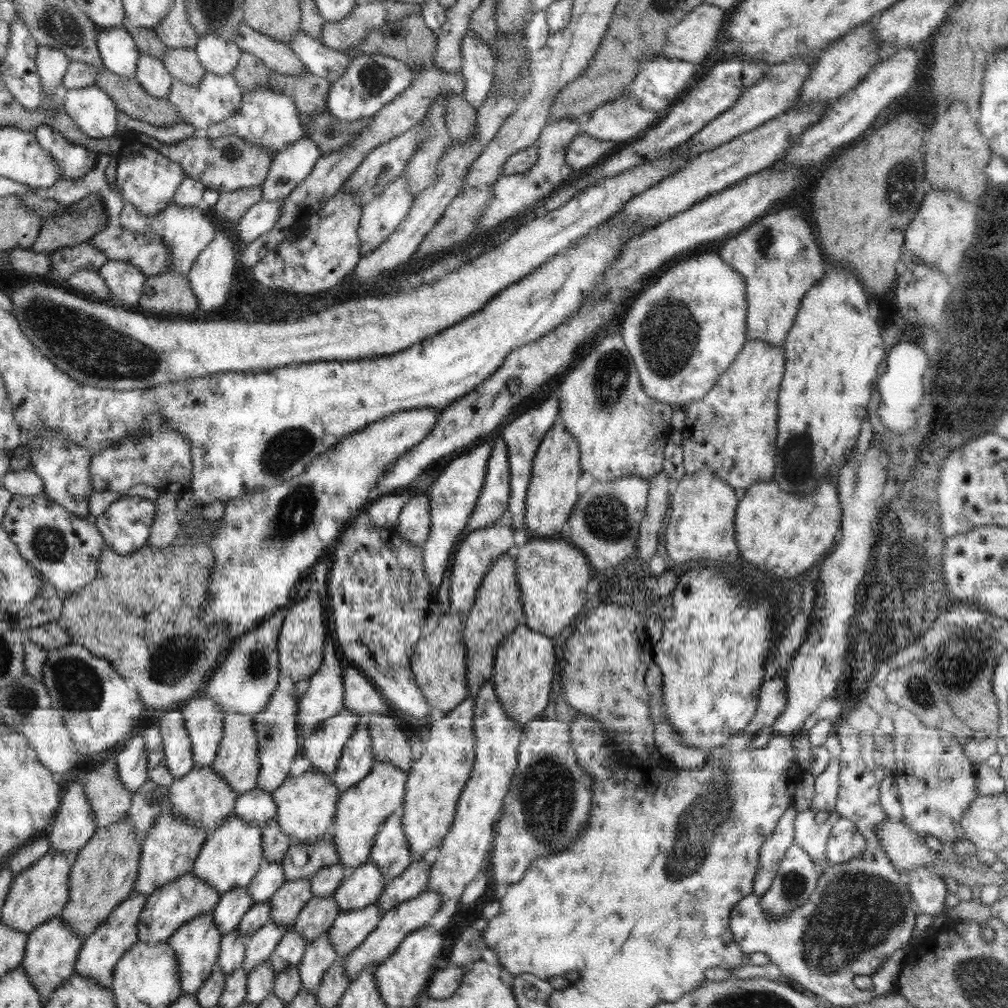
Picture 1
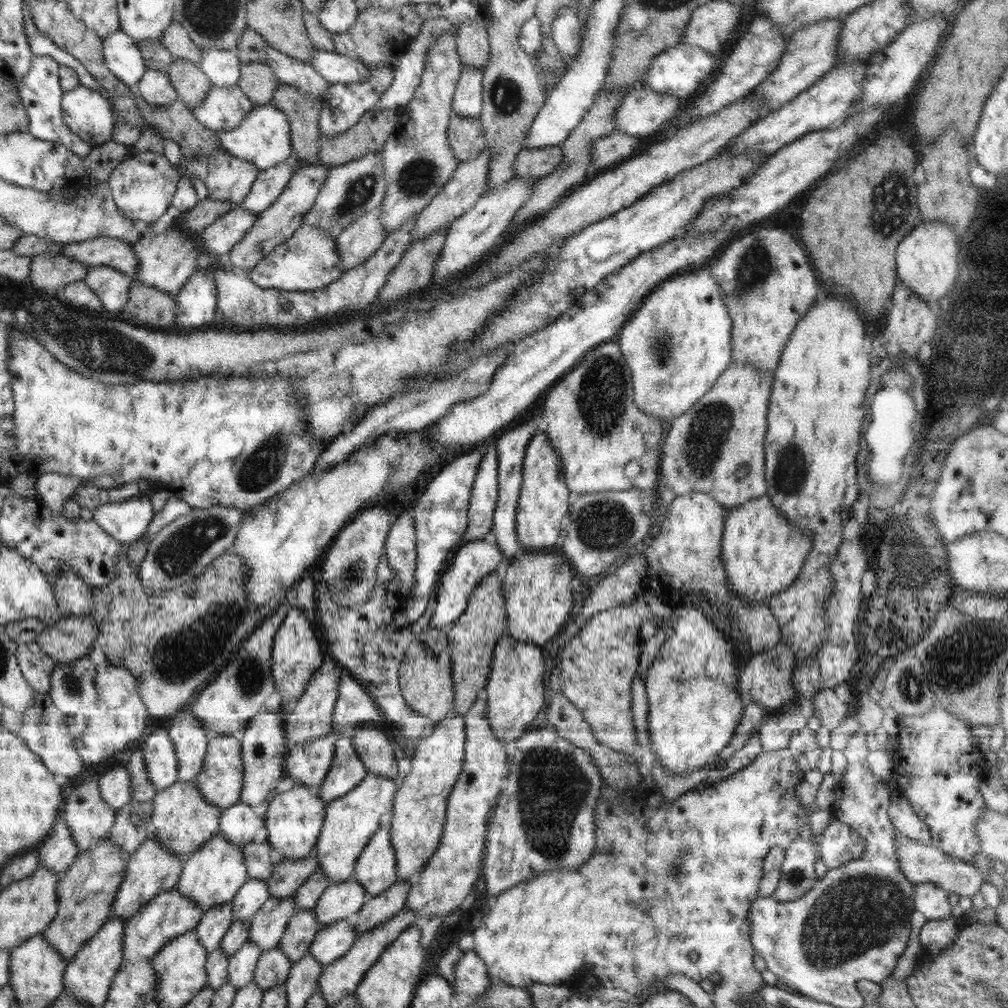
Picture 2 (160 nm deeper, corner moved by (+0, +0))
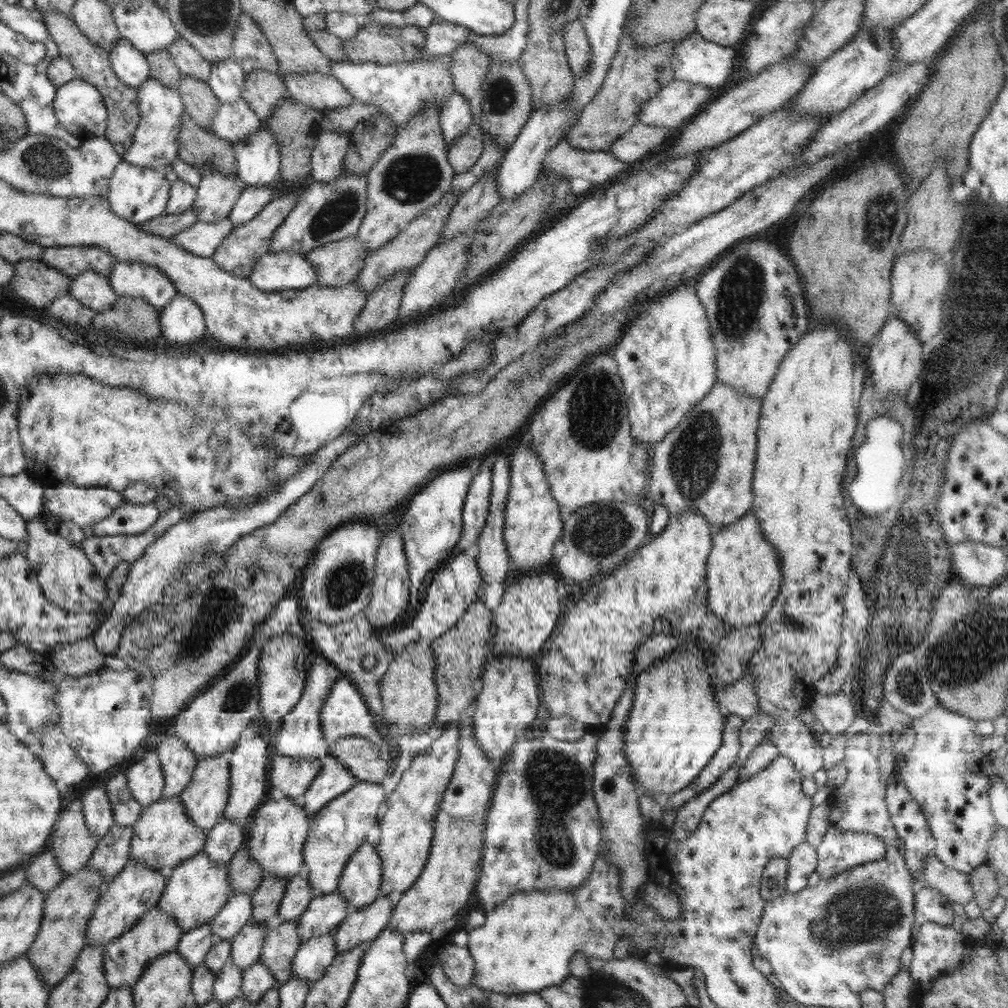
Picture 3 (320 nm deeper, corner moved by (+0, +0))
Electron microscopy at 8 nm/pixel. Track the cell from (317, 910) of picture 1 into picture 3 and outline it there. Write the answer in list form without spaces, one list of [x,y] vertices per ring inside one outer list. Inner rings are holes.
[[[297,920],[283,921],[276,928],[268,929],[266,939],[259,956],[259,962],[270,969],[274,976],[274,989],[282,986],[290,977],[293,958],[302,944],[298,937]]]

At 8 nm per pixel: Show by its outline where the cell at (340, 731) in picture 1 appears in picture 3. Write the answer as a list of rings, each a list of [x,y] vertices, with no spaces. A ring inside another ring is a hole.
[[[270,753],[270,790],[282,791],[288,799],[302,796],[321,768],[322,763],[316,758],[290,758]]]

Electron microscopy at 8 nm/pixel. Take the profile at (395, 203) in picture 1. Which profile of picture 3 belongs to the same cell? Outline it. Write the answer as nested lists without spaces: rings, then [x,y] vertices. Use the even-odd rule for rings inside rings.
[[[356,234],[312,249],[307,260],[317,270],[316,285],[336,288],[355,280],[369,254],[370,250]]]

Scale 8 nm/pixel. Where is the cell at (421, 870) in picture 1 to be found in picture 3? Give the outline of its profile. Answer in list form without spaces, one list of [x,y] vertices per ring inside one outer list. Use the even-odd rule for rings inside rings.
[[[382,894],[372,904],[351,910],[335,930],[337,952],[342,954],[357,946],[366,947],[382,930],[387,929],[392,911],[388,895]]]

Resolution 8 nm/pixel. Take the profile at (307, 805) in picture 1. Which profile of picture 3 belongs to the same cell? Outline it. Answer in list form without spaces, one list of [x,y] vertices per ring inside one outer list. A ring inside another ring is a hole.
[[[287,797],[278,802],[267,799],[253,813],[247,849],[250,856],[261,864],[265,877],[281,876],[292,878],[303,865],[303,844],[309,833],[310,819],[303,807],[294,805],[294,799]]]

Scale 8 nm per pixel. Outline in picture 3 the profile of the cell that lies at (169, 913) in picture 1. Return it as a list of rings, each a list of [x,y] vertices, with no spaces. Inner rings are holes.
[[[157,906],[146,911],[130,930],[103,946],[103,969],[108,986],[111,989],[132,986],[154,959],[175,950],[182,936],[184,931],[173,916],[162,912]]]

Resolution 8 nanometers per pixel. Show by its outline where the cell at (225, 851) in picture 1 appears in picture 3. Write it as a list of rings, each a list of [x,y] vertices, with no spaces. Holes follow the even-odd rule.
[[[203,850],[181,862],[167,877],[157,908],[175,918],[184,933],[211,921],[233,895],[227,864],[212,862]]]

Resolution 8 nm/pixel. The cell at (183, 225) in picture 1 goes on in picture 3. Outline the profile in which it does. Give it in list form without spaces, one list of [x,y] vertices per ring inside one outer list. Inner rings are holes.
[[[117,262],[108,277],[118,297],[144,299],[158,312],[177,296],[171,278],[143,262]]]

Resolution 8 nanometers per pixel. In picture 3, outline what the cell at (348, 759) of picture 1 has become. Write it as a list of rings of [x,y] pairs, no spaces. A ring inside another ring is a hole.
[[[327,754],[321,763],[322,768],[304,796],[303,809],[310,820],[323,806],[345,794],[358,782],[333,754]]]

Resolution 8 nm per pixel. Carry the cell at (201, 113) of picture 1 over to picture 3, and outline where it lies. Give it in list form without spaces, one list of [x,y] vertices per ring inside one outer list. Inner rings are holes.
[[[239,98],[233,103],[219,102],[211,130],[222,140],[232,144],[254,134],[261,123],[248,103],[243,98]]]

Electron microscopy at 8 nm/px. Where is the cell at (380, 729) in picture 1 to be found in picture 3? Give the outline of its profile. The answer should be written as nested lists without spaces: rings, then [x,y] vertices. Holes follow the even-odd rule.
[[[344,737],[329,745],[333,754],[358,781],[381,783],[391,773],[388,763],[379,757],[379,748],[360,737]]]

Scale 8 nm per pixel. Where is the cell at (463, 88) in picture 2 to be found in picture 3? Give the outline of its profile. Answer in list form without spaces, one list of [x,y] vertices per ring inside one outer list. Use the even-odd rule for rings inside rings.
[[[455,90],[450,98],[443,102],[439,114],[442,136],[447,147],[454,144],[455,140],[468,130],[472,119],[468,99]]]

